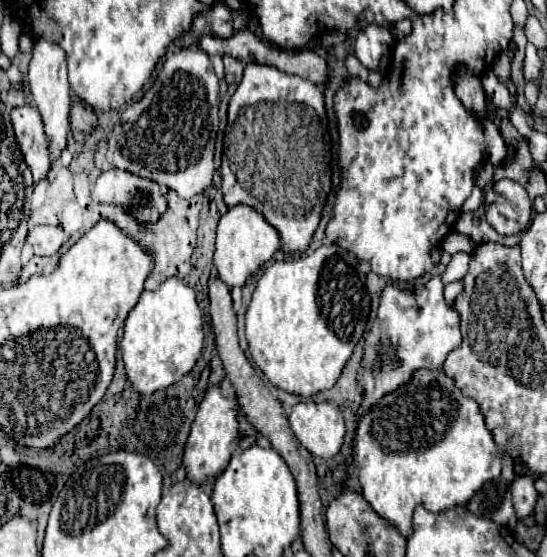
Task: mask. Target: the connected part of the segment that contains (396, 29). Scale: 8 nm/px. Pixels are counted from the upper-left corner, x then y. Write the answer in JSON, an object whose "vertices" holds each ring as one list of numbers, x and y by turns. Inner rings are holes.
{"vertices":[[403,19,403,21,397,21,391,25,391,35,395,35,395,39,401,39,403,35,409,35,411,33,411,19]]}

